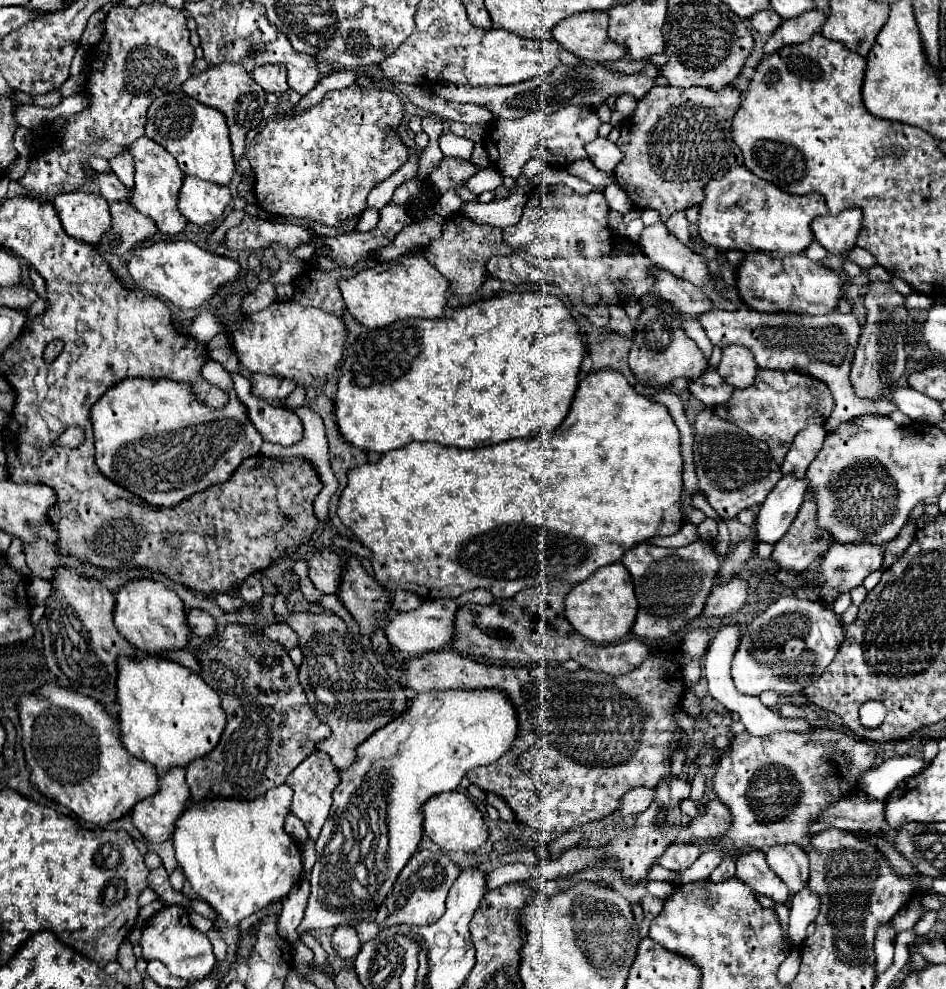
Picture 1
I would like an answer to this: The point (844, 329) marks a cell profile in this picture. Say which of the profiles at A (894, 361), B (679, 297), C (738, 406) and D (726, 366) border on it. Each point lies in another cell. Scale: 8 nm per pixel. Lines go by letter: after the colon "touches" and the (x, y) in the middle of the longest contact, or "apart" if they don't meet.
A: touches (850, 370)
B: touches (703, 311)
C: touches (810, 375)
D: touches (747, 348)

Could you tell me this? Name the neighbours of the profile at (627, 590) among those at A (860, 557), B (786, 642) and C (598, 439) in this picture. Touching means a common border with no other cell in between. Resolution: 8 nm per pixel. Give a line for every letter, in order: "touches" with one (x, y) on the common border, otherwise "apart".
A: apart
B: apart
C: touches (595, 571)

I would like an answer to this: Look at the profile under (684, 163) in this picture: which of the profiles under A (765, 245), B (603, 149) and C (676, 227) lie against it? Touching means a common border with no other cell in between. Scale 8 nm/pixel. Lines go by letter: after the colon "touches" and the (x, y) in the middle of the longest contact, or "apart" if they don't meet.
A: touches (716, 178)
B: touches (621, 159)
C: touches (673, 213)

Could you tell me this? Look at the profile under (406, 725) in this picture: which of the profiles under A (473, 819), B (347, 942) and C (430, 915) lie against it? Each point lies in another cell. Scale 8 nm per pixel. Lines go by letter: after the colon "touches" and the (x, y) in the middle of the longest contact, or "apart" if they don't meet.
A: touches (425, 802)
B: touches (345, 924)
C: touches (399, 873)

